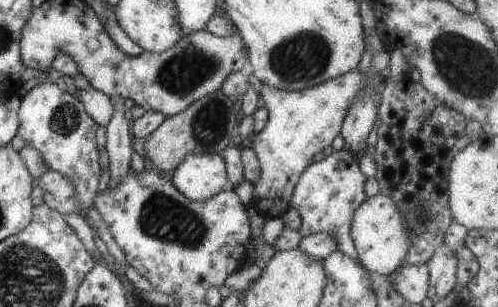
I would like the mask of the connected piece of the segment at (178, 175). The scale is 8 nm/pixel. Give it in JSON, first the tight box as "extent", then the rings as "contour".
{"extent":[173,152,227,201],"contour":[[[191,152],[173,171],[174,186],[193,201],[205,201],[227,189],[227,171],[221,154]]]}

